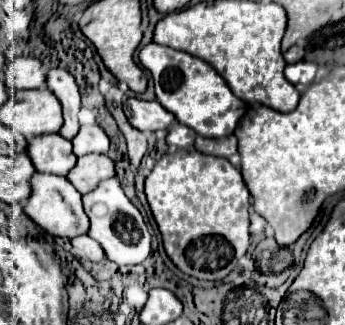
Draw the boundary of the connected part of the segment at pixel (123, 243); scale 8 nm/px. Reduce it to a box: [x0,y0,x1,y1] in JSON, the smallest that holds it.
[83,178,151,264]

